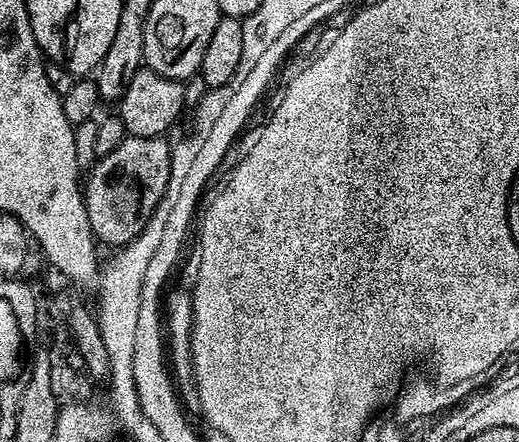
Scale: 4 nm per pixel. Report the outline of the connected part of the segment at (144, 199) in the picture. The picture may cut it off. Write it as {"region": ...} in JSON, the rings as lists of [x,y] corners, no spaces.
{"region":[[[128,134],[112,154],[97,157],[90,165],[81,199],[86,221],[99,245],[123,246],[144,230],[168,184],[170,148],[171,141],[166,136],[140,138]]]}

